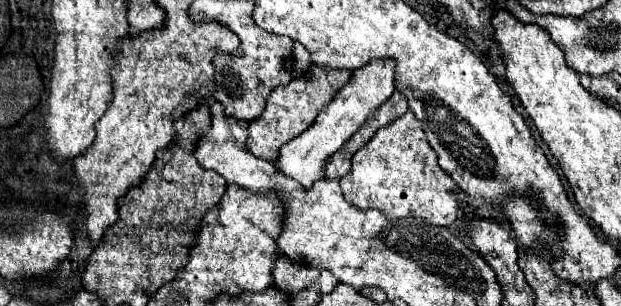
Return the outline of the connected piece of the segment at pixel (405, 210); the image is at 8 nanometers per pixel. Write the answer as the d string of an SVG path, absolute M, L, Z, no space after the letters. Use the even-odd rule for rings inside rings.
M411 111L381 127L353 155L353 167L339 183L351 205L359 209L379 209L389 219L421 217L443 227L449 227L457 219L459 187L437 165L435 151L427 143L421 121Z

